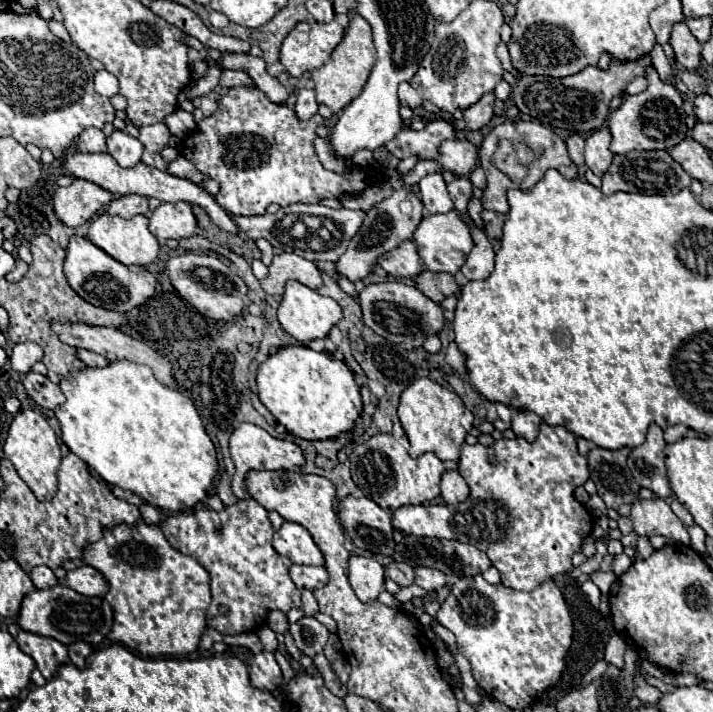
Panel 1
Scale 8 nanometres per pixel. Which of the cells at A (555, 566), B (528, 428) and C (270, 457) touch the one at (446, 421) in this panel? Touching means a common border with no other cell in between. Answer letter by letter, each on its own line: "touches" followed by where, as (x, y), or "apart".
A: touches (460, 451)
B: apart
C: apart

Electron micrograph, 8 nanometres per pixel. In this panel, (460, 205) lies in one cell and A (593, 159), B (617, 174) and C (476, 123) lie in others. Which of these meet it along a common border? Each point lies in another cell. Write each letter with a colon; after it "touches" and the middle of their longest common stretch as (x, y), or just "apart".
A: apart
B: apart
C: apart

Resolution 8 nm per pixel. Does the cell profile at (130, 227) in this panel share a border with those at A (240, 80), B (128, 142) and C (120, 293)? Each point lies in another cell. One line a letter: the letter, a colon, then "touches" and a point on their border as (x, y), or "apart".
A: apart
B: apart
C: touches (112, 256)

